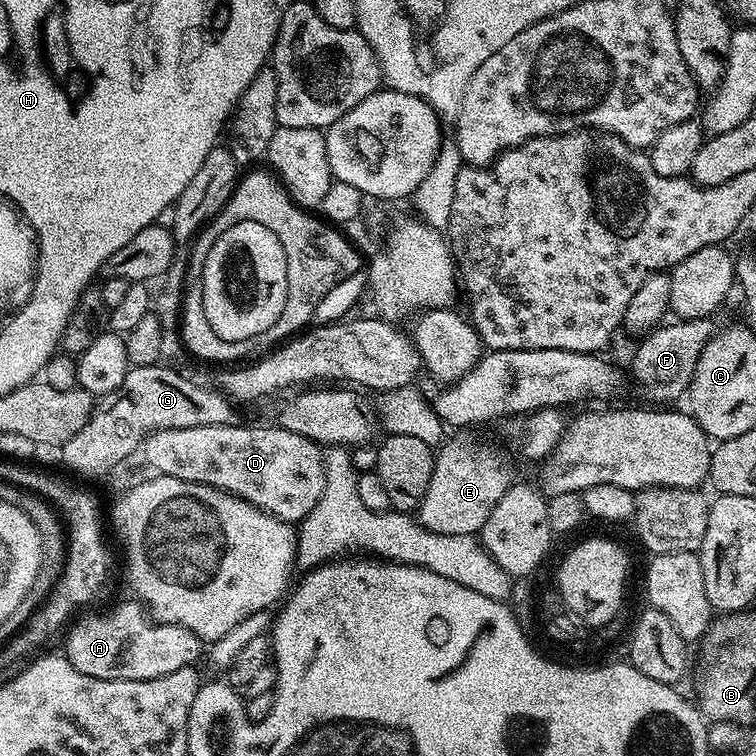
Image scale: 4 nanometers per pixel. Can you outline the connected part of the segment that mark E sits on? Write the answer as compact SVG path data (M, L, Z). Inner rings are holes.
M445 439L435 457L430 486L426 486L426 494L418 509L420 524L426 530L434 530L434 534L476 536L486 518L490 518L490 510L498 506L502 494L512 487L514 477L511 470L494 449L475 444L472 440Z

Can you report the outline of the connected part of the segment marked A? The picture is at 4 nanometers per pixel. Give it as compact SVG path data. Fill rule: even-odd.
M131 603L120 604L101 616L81 615L77 624L67 629L62 652L78 674L103 680L149 680L197 663L195 660L202 656L202 641L193 632L177 624L161 624L152 619L143 604Z

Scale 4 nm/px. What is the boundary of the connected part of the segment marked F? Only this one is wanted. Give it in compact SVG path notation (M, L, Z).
M677 319L676 324L661 323L639 341L636 353L632 356L632 376L645 396L645 401L656 406L664 406L667 400L676 400L687 393L690 382L694 378L694 366L698 366L698 358L702 358L702 350L706 342L714 334L713 321Z

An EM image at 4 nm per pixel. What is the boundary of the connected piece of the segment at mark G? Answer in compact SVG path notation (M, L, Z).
M163 363L129 367L122 386L95 401L92 416L67 442L59 445L58 460L69 473L80 476L104 476L116 468L145 438L161 428L197 428L211 424L231 424L237 419L233 401L215 387L207 388Z

